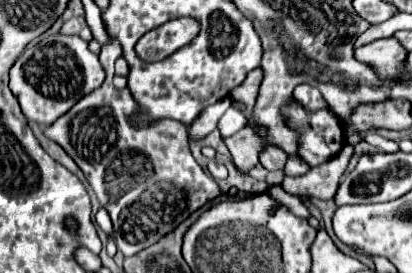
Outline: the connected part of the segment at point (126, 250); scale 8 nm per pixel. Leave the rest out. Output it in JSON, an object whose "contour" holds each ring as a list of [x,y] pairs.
{"contour":[[[110,36],[110,40],[100,48],[100,62],[106,70],[104,84],[76,102],[52,126],[44,128],[44,134],[62,144],[62,148],[86,174],[98,202],[112,218],[118,250],[125,257],[130,257],[158,242],[166,232],[170,232],[208,200],[218,198],[220,188],[216,180],[208,176],[192,158],[186,140],[186,124],[162,120],[162,124],[154,128],[130,128],[126,118],[138,106],[134,104],[128,88],[116,90],[112,84],[114,60],[120,56],[122,46]]]}

